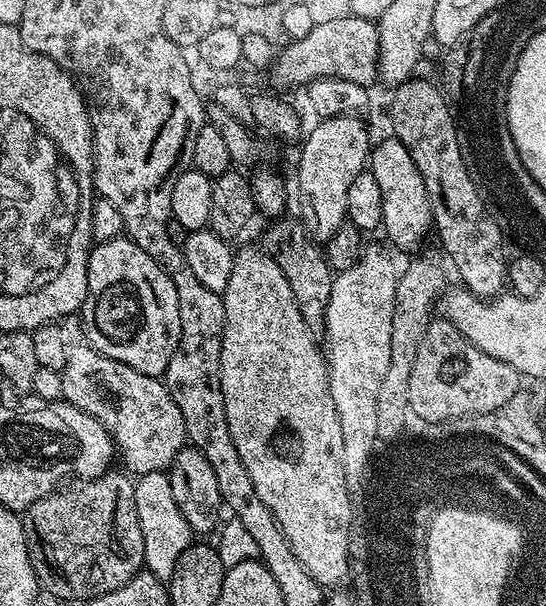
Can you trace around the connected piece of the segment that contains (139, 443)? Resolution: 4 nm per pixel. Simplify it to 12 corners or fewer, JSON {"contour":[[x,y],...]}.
{"contour":[[88,345],[60,371],[61,399],[99,421],[134,476],[186,446],[158,376]]}

